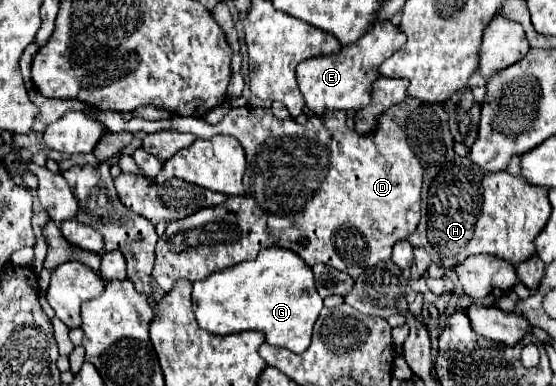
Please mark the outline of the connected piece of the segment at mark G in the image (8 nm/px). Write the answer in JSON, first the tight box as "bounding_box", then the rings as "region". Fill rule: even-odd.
{"bounding_box":[192,249,322,353],"region":[[[264,249],[256,261],[244,261],[208,279],[196,281],[192,305],[200,329],[212,335],[260,331],[266,343],[304,353],[310,345],[312,327],[322,309],[322,297],[314,285],[312,267],[288,249]]]}

